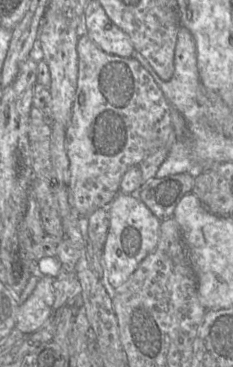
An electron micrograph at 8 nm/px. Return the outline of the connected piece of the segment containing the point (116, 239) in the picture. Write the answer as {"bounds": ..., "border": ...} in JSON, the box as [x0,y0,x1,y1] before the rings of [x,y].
{"bounds":[100,193,161,294],"border":[[[118,193],[107,208],[109,229],[103,248],[104,277],[100,279],[113,294],[116,288],[130,280],[139,264],[156,248],[160,238],[161,221],[136,196],[136,193]]]}

